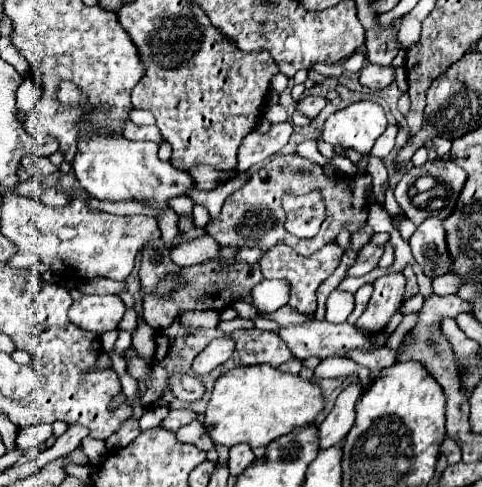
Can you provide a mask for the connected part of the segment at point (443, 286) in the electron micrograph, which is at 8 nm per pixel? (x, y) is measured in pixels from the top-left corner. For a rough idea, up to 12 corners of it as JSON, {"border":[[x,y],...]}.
{"border":[[453,275],[433,279],[437,295],[455,295],[463,281]]}

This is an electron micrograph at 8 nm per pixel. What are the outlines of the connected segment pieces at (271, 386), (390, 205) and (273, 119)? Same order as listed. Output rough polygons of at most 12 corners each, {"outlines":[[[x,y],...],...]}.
{"outlines":[[[271,365],[217,379],[217,445],[265,447],[325,409],[321,387]],[[386,184],[385,211],[391,217],[403,217],[399,209],[393,190]],[[269,105],[265,119],[269,123],[287,121],[283,105]]]}

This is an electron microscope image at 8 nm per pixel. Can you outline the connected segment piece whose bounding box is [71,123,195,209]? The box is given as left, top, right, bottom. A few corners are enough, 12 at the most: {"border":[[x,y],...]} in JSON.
{"border":[[81,123],[73,171],[95,199],[153,209],[195,189],[155,143]]}

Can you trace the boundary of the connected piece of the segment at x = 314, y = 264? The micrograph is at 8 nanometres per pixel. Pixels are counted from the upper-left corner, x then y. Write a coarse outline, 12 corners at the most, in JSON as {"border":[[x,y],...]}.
{"border":[[279,243],[261,259],[265,279],[291,285],[289,305],[315,313],[317,287],[341,261],[337,243],[311,257]]}

